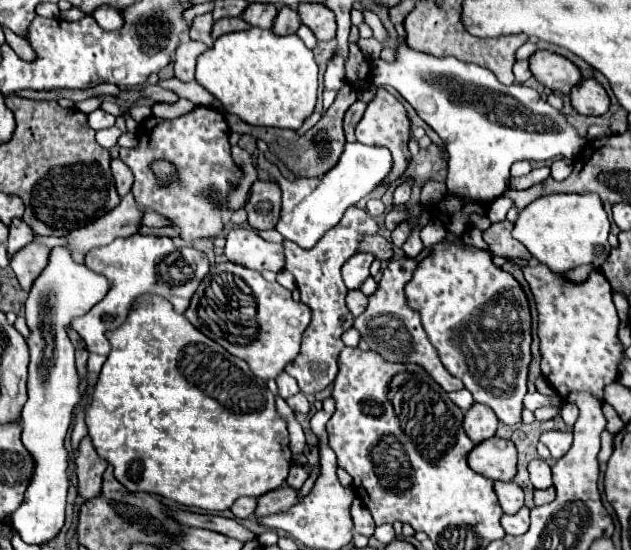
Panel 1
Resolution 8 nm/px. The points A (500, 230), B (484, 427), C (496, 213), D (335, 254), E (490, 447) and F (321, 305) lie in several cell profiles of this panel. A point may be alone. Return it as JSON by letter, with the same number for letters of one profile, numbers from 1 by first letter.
{"A":1,"B":2,"C":3,"D":4,"E":5,"F":4}

